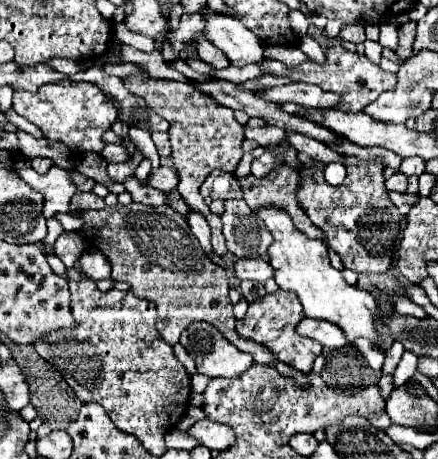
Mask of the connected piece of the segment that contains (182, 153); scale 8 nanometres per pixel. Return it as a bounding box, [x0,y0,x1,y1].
[122,76,244,256]

